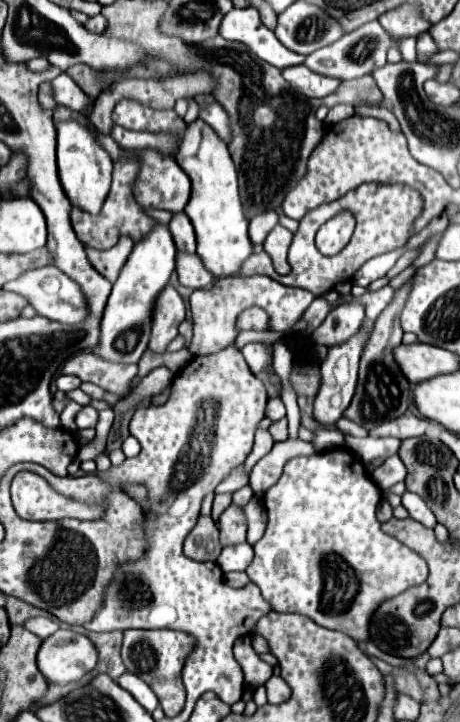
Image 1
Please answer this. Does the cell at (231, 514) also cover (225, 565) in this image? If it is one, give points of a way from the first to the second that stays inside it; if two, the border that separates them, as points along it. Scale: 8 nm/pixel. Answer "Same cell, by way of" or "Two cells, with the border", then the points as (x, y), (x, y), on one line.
Two cells, with the border (223, 546), (237, 545), (238, 543), (247, 542)

